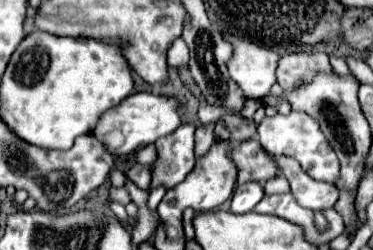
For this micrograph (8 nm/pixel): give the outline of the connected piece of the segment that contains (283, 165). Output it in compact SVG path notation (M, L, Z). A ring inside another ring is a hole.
M274 156L274 160L278 162L280 172L284 172L284 176L288 178L292 194L300 206L310 208L316 214L322 214L324 210L336 206L336 200L338 200L336 186L310 178L294 158Z

